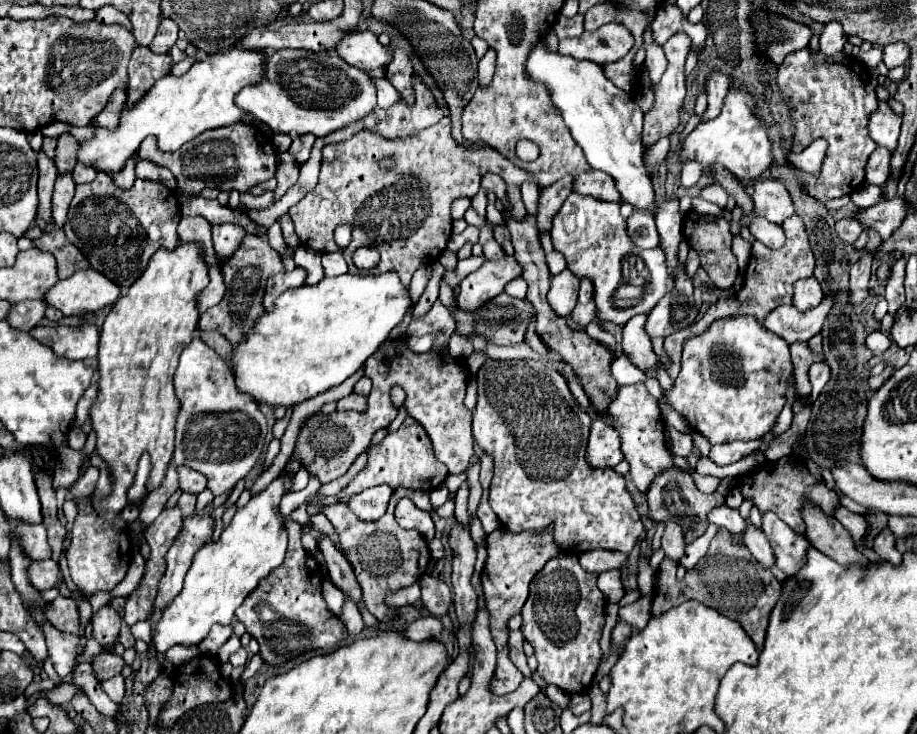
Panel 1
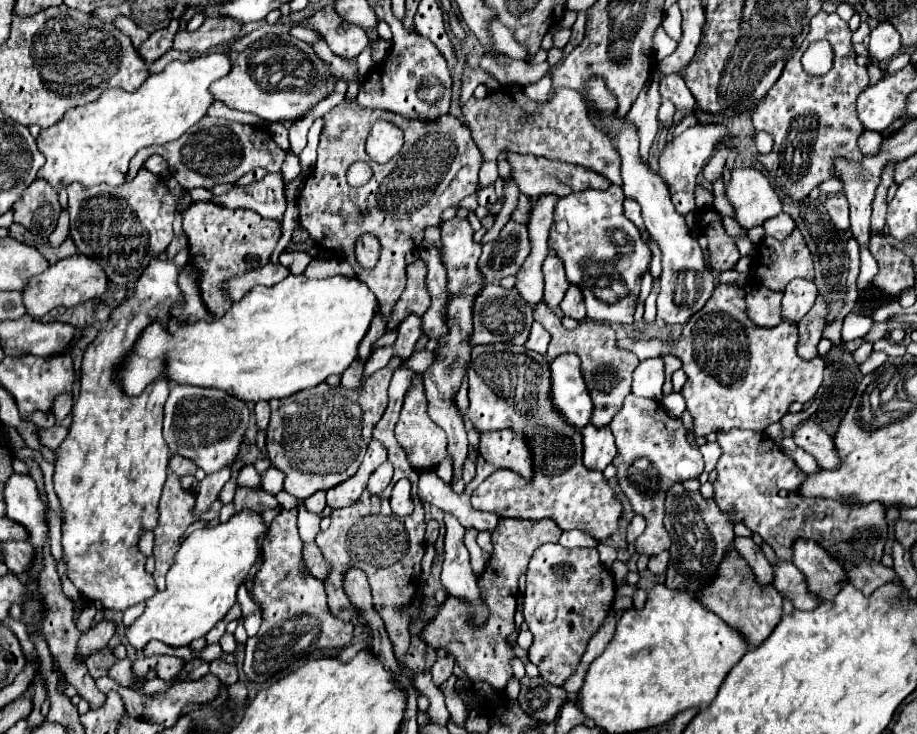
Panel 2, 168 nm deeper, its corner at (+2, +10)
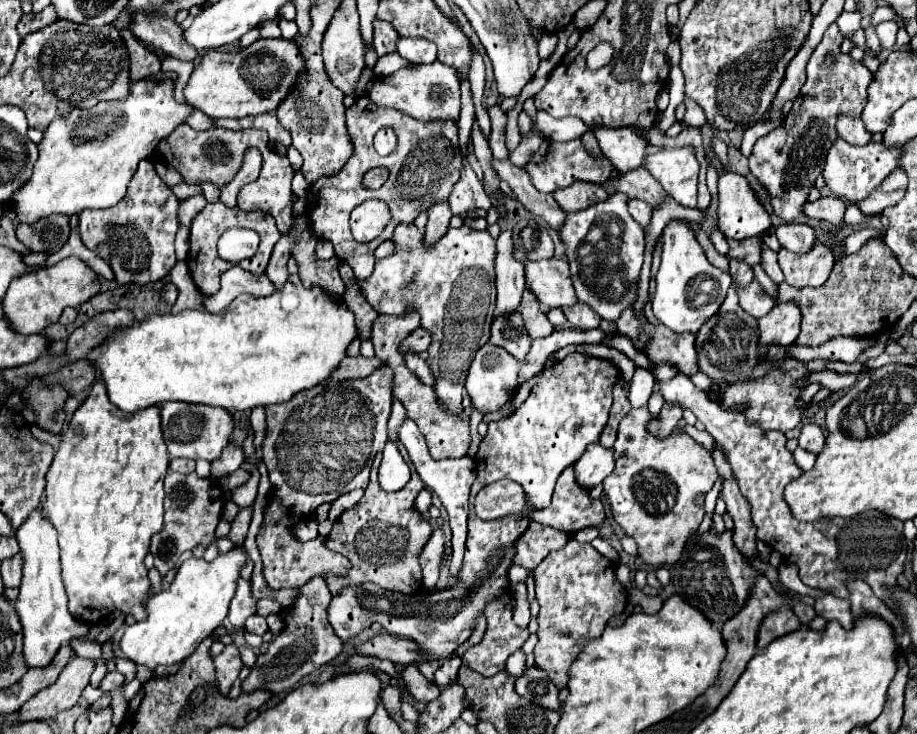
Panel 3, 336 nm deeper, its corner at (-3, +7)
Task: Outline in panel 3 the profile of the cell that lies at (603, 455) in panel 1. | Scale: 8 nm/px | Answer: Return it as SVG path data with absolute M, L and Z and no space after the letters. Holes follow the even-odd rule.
M599 443L589 445L583 457L573 465L575 479L583 489L593 489L615 469L613 453Z

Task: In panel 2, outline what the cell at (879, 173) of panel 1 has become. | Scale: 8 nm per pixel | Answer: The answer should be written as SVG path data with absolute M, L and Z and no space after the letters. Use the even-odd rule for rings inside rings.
M864 130L862 136L858 138L858 146L864 156L874 156L874 152L878 152L878 148L882 146L882 140L884 140L884 136L880 132Z

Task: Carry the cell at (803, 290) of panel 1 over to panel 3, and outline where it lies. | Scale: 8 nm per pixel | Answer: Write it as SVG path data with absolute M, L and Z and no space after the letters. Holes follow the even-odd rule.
M779 303L759 319L759 347L771 343L791 345L801 331L801 311L795 303Z

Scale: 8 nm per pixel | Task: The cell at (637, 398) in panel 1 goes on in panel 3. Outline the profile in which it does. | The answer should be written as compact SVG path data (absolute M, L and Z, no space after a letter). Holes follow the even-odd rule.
M647 407L631 409L629 415L621 419L617 441L613 447L615 469L603 481L603 491L605 491L609 505L613 505L611 511L613 511L615 521L621 525L625 535L635 539L639 547L639 557L649 565L663 565L663 563L671 565L679 561L687 539L697 531L697 527L701 525L705 517L703 507L695 503L697 495L707 495L713 489L719 475L717 475L711 455L707 453L703 445L699 445L695 439L691 439L687 433L681 433L681 431L673 431L669 439L657 441L645 427L649 421L651 421L651 415Z

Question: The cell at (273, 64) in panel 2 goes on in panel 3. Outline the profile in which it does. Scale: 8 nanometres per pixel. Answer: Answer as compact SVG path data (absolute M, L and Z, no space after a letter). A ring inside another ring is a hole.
M259 39L237 53L207 51L195 65L183 95L185 101L209 117L247 117L275 111L291 87L297 83L303 67L299 47L287 39Z

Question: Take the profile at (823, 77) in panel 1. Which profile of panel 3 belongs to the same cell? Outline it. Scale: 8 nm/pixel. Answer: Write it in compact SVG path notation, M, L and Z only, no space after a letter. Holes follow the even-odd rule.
M831 23L807 63L807 81L799 99L793 103L793 109L787 113L781 127L755 143L755 149L749 157L751 173L767 189L773 213L785 223L801 215L801 207L807 203L809 189L813 187L817 175L821 175L825 155L837 137L835 123L839 115L861 117L867 101L867 87L873 79L873 73L859 61L853 61L849 55L841 53L841 43L843 37L839 27L837 23ZM827 55L833 57L831 67L825 67L823 63Z

